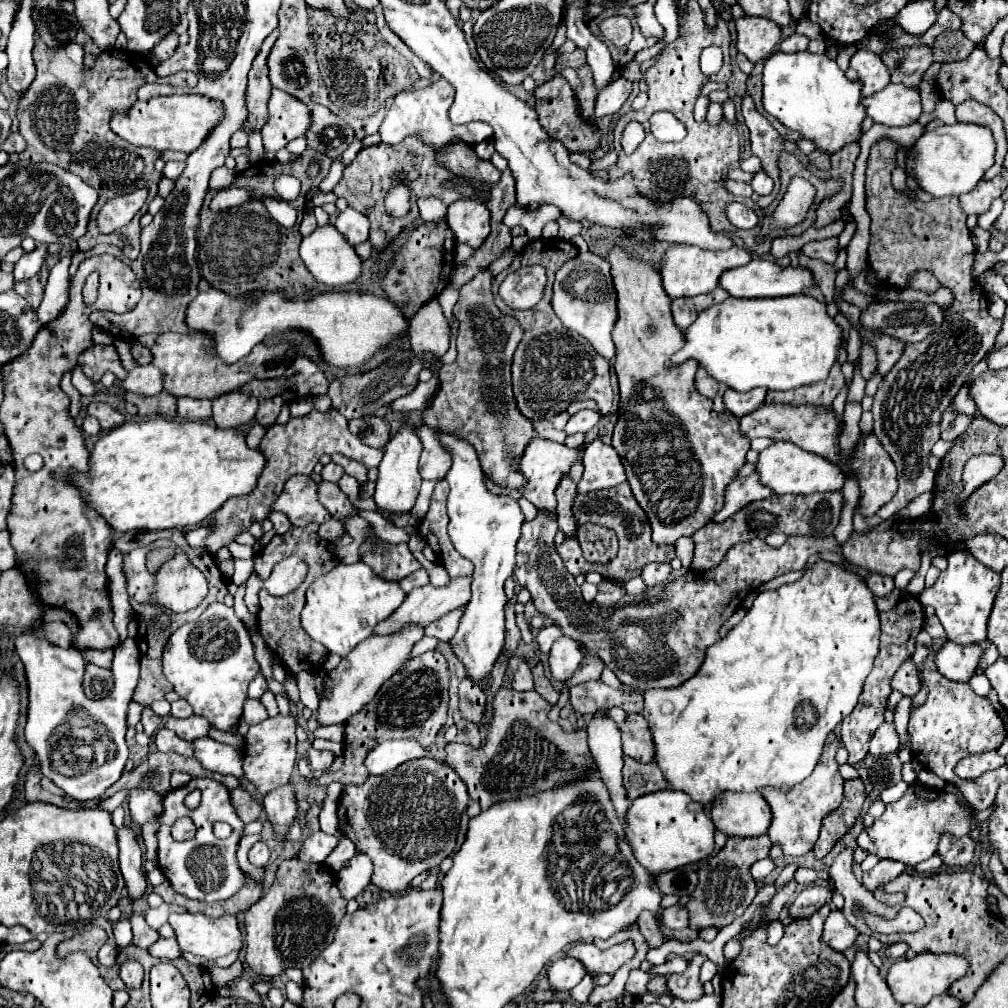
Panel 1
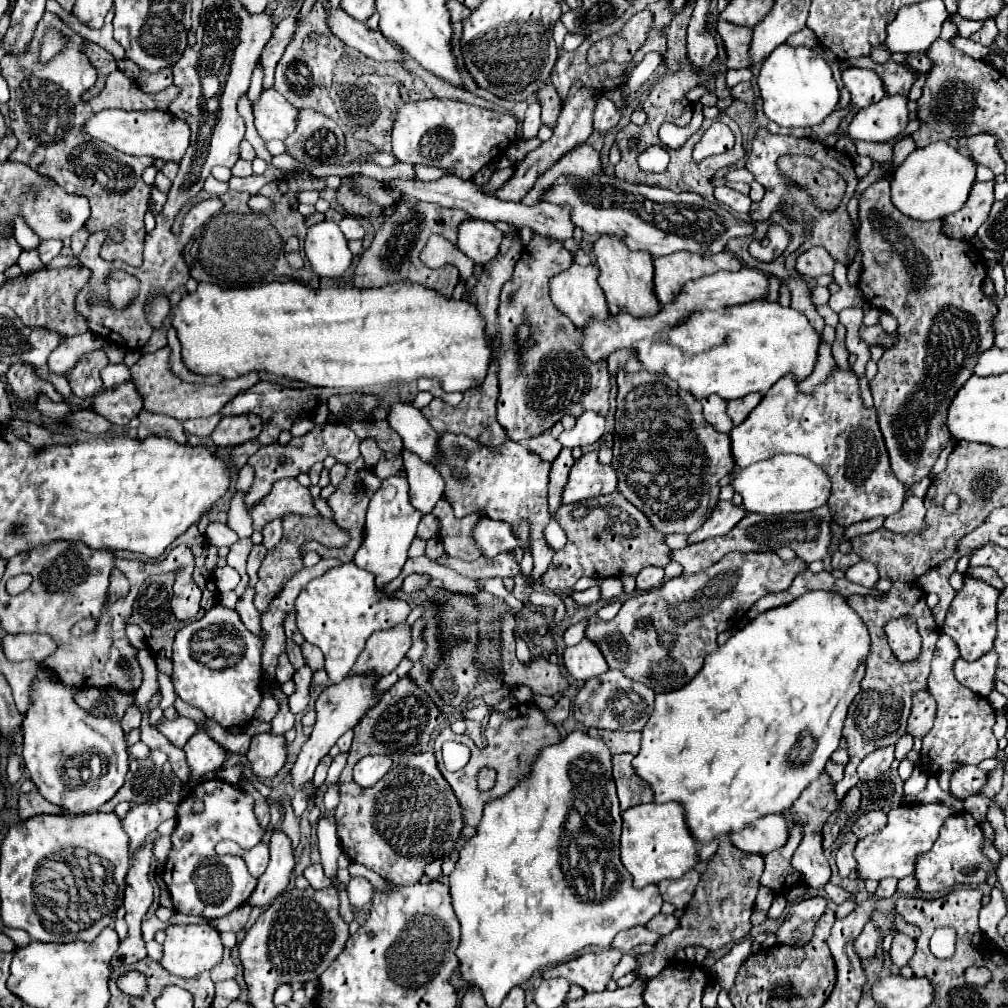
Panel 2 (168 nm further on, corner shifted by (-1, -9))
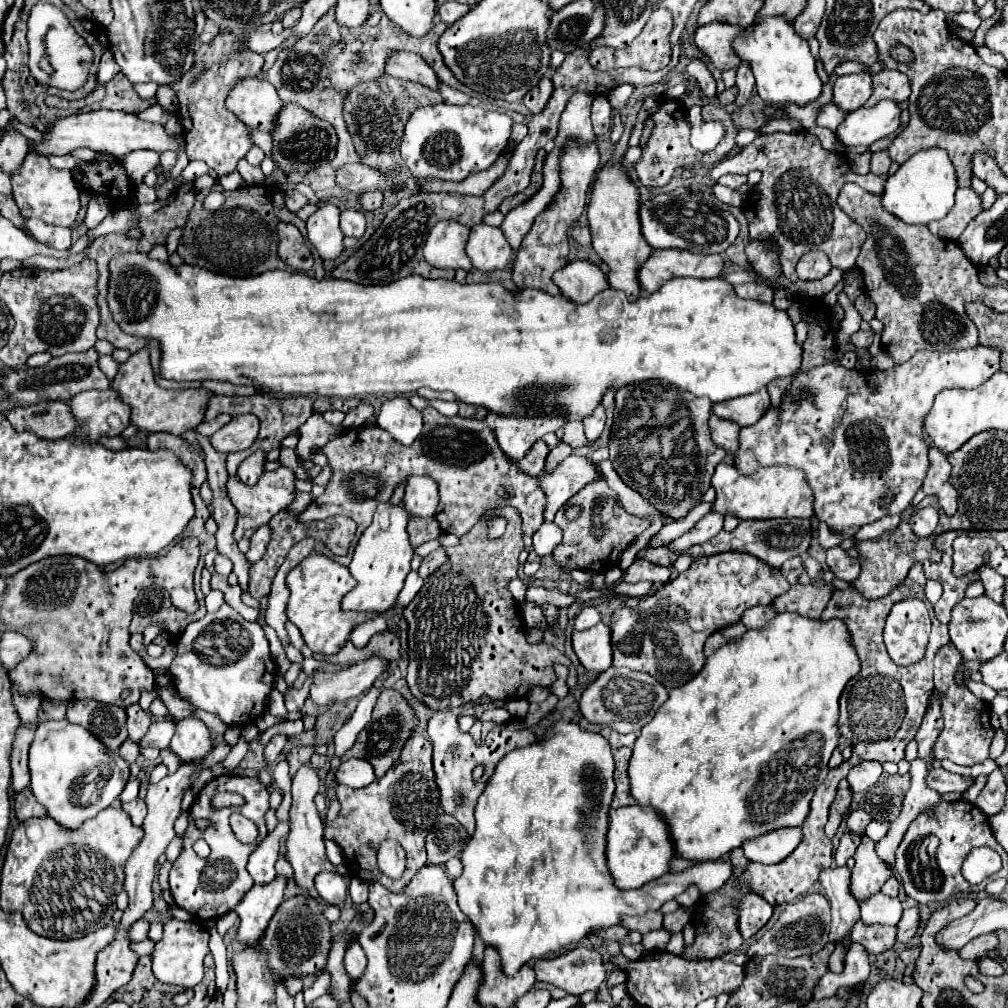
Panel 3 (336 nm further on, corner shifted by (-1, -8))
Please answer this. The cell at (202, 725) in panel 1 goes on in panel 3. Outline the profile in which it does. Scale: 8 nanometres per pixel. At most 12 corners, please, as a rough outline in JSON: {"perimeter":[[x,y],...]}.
{"perimeter":[[171,720],[151,722],[139,746],[169,748],[175,732]]}

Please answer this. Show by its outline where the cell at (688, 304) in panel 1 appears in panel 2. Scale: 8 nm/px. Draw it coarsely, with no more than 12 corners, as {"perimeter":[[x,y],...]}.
{"perimeter":[[633,349],[616,350],[608,356],[609,374],[620,368],[628,373],[641,370]]}

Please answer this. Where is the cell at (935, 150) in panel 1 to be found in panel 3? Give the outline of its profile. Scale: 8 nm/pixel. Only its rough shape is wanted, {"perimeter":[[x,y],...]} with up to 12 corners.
{"perimeter":[[927,148],[889,176],[881,206],[929,224],[955,202],[947,152]]}

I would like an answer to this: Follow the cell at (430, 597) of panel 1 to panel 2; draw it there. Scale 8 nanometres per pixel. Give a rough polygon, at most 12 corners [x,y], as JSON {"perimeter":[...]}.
{"perimeter":[[407,621],[369,637],[349,675],[389,675],[411,647]]}

